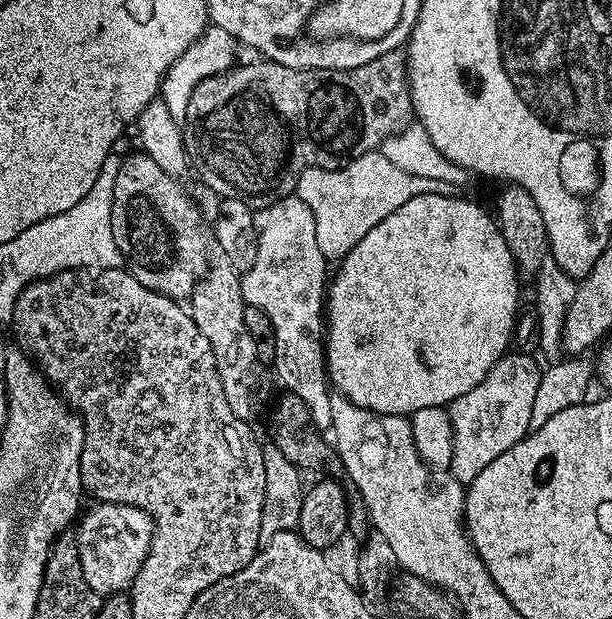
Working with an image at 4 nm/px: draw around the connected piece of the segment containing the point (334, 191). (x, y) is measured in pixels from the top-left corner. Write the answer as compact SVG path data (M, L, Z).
M377 150L351 159L346 166L338 167L335 171L323 171L320 167L304 169L304 173L300 173L296 194L308 205L308 209L312 209L312 217L316 217L316 241L320 245L320 253L324 253L327 261L340 261L358 244L360 237L368 233L368 229L376 229L376 225L380 225L380 221L384 221L388 213L396 213L396 209L405 205L413 195L440 195L443 191L444 186L440 181L410 176L392 165L381 150Z

